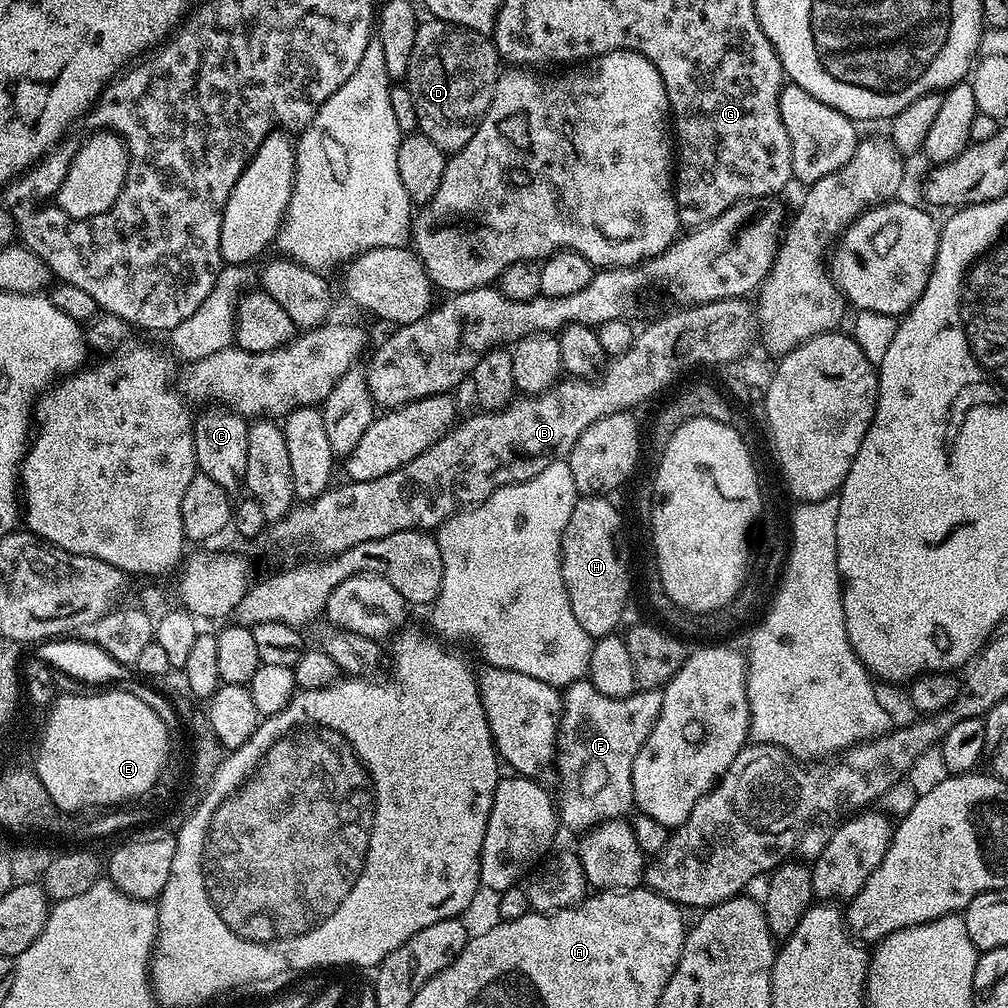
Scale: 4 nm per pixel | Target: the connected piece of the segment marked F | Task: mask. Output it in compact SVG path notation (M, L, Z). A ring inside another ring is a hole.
M587 678L576 680L573 684L567 685L562 692L562 711L560 714L560 730L558 733L558 768L560 764L560 800L558 796L558 820L561 825L564 824L568 828L580 828L579 830L587 830L593 828L595 824L601 824L607 820L619 820L627 817L633 811L634 801L634 782L632 775L634 774L634 758L638 758L638 750L642 750L642 746L646 742L646 738L650 734L650 730L654 726L654 722L658 718L658 714L662 710L663 691L658 688L641 688L630 693L626 698L606 698L606 694L598 694L598 690L594 690L594 686Z

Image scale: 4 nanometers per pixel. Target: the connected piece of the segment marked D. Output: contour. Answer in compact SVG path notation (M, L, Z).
M435 18L425 21L414 34L414 50L410 54L406 87L414 98L414 110L418 110L417 129L444 153L455 154L468 145L470 138L474 138L490 102L496 97L496 84L502 75L502 61L495 43L485 33Z

